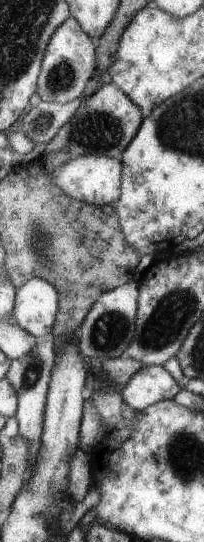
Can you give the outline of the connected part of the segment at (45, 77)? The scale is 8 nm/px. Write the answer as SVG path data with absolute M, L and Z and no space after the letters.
M72 16L59 26L51 35L45 58L42 60L42 72L38 79L37 90L42 100L64 105L81 98L89 87L89 80L93 79L96 74L96 48L96 41L83 31L78 20Z

